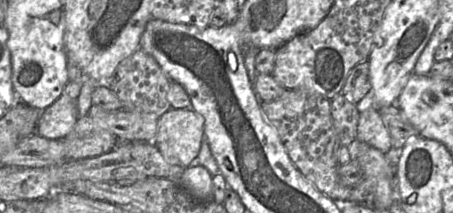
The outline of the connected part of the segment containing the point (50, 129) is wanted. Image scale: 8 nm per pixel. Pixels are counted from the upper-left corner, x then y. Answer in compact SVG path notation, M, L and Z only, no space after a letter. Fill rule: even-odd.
M62 94L41 111L36 133L47 139L64 139L78 120L76 101Z

